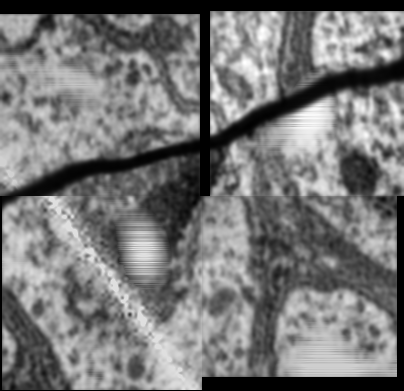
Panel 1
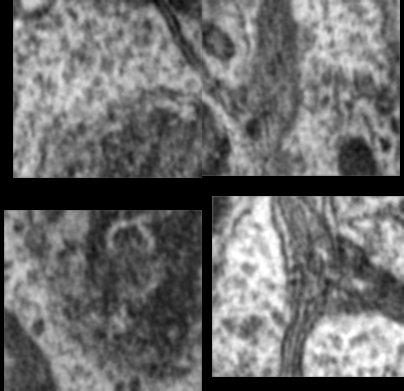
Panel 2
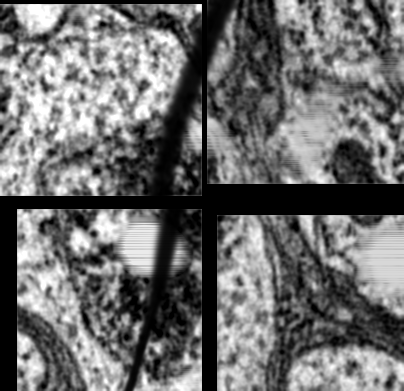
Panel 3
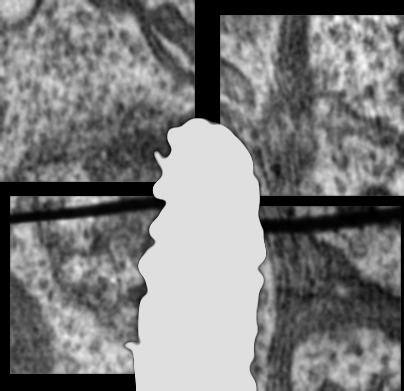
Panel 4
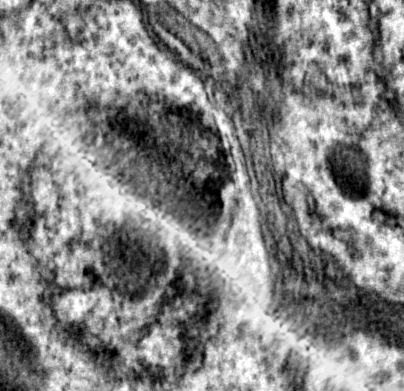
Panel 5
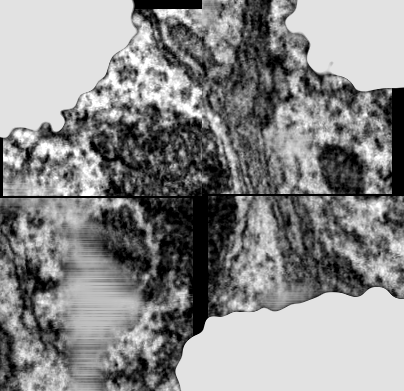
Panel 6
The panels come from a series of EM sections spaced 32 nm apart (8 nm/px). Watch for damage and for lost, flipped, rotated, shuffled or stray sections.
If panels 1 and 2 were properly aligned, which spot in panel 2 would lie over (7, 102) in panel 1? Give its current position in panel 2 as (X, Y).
(21, 63)

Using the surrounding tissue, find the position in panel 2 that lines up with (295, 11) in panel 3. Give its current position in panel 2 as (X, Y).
(306, 8)

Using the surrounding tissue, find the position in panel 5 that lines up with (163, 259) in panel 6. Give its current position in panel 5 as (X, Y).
(182, 262)

